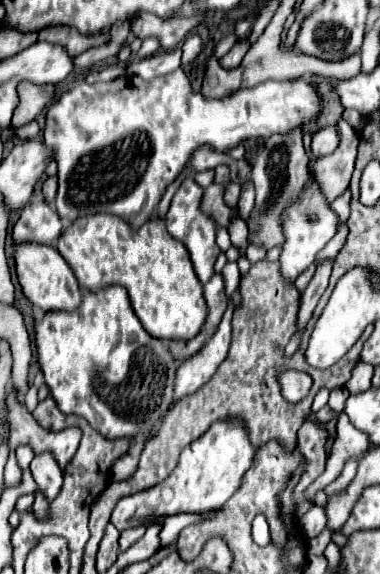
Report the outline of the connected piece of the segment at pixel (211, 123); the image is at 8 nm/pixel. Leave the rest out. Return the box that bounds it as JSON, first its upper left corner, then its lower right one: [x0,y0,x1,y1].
[44,70,322,228]

